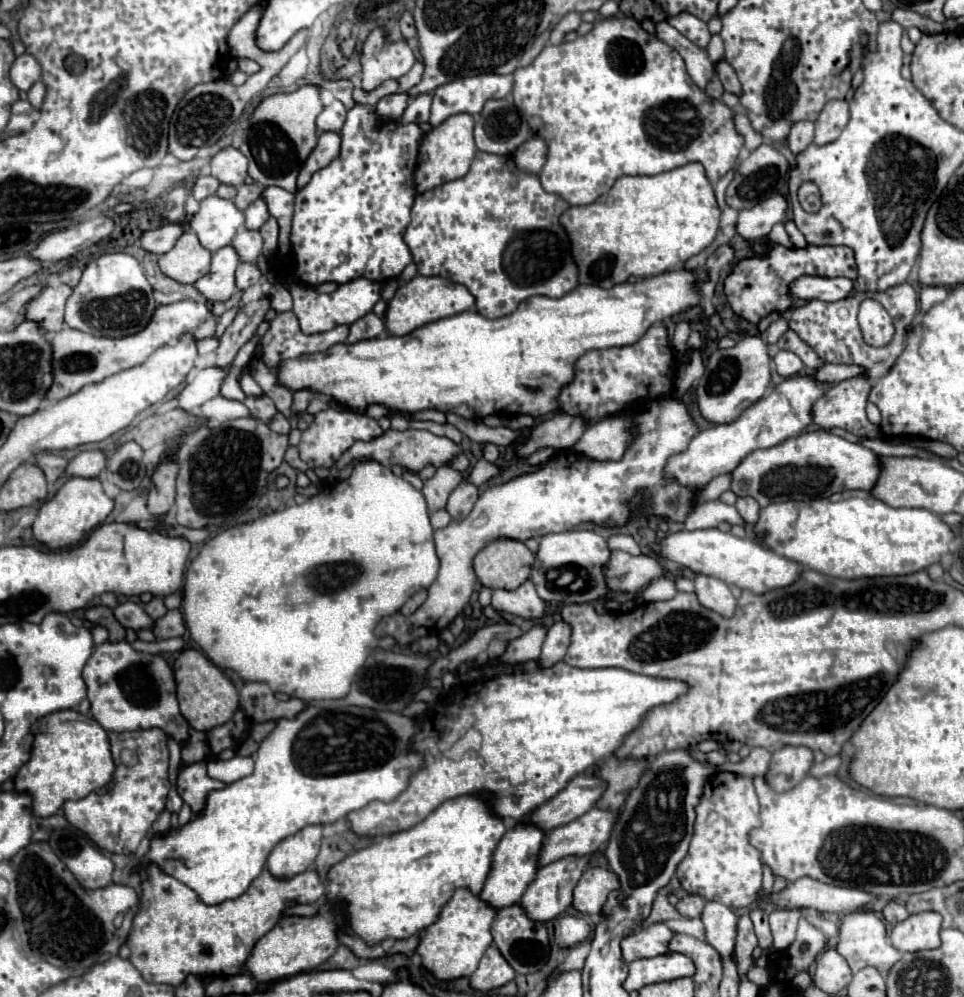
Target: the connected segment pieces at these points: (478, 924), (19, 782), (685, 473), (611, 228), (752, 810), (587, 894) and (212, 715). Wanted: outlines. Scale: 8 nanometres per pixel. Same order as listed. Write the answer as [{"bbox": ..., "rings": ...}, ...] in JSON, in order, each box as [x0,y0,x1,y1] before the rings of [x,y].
[{"bbox":[416,890,496,980],"rings":[[[456,890],[450,902],[440,910],[436,922],[424,930],[416,952],[422,956],[422,966],[438,980],[458,980],[468,978],[476,970],[484,950],[492,944],[490,924],[496,912],[486,906],[470,890]]]},{"bbox":[14,710,114,818],"rings":[[[64,710],[64,722],[34,736],[30,760],[14,776],[14,790],[32,798],[32,812],[38,818],[56,814],[66,800],[80,800],[92,790],[112,780],[114,762],[110,756],[106,730],[92,718],[76,710]]]},{"bbox":[664,376,824,490],"rings":[[[812,376],[786,378],[768,396],[760,398],[760,402],[754,402],[748,410],[744,410],[744,414],[736,422],[712,426],[708,430],[698,432],[684,452],[668,458],[664,466],[664,478],[678,480],[690,490],[704,488],[716,476],[732,472],[748,452],[776,446],[782,440],[800,434],[808,424],[812,424],[810,410],[816,398],[820,398],[822,394],[824,386],[814,382]]]},{"bbox":[560,164,720,288],"rings":[[[684,164],[680,168],[674,168],[674,170],[656,174],[656,176],[622,176],[608,190],[608,194],[602,194],[590,206],[572,206],[560,216],[560,224],[564,226],[564,230],[566,230],[568,238],[570,238],[572,256],[574,256],[574,262],[578,266],[578,282],[580,284],[594,284],[594,286],[600,286],[600,288],[612,288],[616,284],[622,284],[622,282],[628,280],[628,276],[656,276],[656,274],[662,274],[666,270],[682,266],[690,256],[702,252],[706,246],[712,244],[712,240],[714,240],[714,236],[718,232],[718,222],[720,222],[720,210],[718,210],[718,204],[714,200],[714,188],[708,182],[708,178],[704,174],[704,168],[700,164]]]},{"bbox":[676,772,762,908],"rings":[[[718,772],[708,778],[700,804],[696,806],[690,850],[676,870],[676,878],[688,894],[722,902],[728,908],[756,904],[756,892],[762,886],[762,862],[758,850],[748,844],[748,832],[760,826],[758,812],[760,806],[752,778],[730,772]]]},{"bbox":[572,868,618,914],"rings":[[[588,868],[574,888],[572,908],[582,914],[600,914],[608,892],[618,888],[618,878],[608,868]]]},{"bbox":[174,648,238,732],"rings":[[[186,648],[174,662],[176,696],[180,702],[180,712],[194,730],[208,732],[216,726],[226,724],[238,710],[238,692],[234,684],[220,672],[220,668],[200,650]]]}]

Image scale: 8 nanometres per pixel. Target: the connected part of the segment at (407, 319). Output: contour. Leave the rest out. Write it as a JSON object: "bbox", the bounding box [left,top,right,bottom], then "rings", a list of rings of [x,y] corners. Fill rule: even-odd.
{"bbox":[384,276,474,336],"rings":[[[416,276],[394,292],[392,300],[388,302],[386,314],[384,314],[384,324],[390,336],[404,336],[404,334],[410,334],[418,326],[466,312],[472,306],[474,306],[474,298],[464,286],[450,282],[446,278],[440,278],[440,276],[430,276],[430,278]]]}

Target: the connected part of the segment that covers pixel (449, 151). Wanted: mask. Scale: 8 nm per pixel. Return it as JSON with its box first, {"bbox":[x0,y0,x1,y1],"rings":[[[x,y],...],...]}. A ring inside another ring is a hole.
{"bbox":[414,114,476,192],"rings":[[[456,114],[448,120],[444,120],[440,126],[432,128],[422,144],[420,144],[420,154],[418,154],[418,166],[414,172],[416,178],[416,190],[426,192],[434,186],[440,186],[442,182],[450,182],[456,178],[462,178],[476,154],[476,144],[472,138],[472,128],[474,128],[474,118],[470,114]]]}

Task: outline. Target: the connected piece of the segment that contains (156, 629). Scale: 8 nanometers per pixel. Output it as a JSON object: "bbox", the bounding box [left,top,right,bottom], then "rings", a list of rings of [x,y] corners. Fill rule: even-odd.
{"bbox":[152,610,186,640],"rings":[[[168,610],[164,614],[164,618],[158,618],[152,626],[152,632],[158,640],[166,640],[166,638],[172,638],[176,634],[184,634],[186,632],[186,626],[184,626],[184,618],[182,618],[182,612],[180,610]]]}

